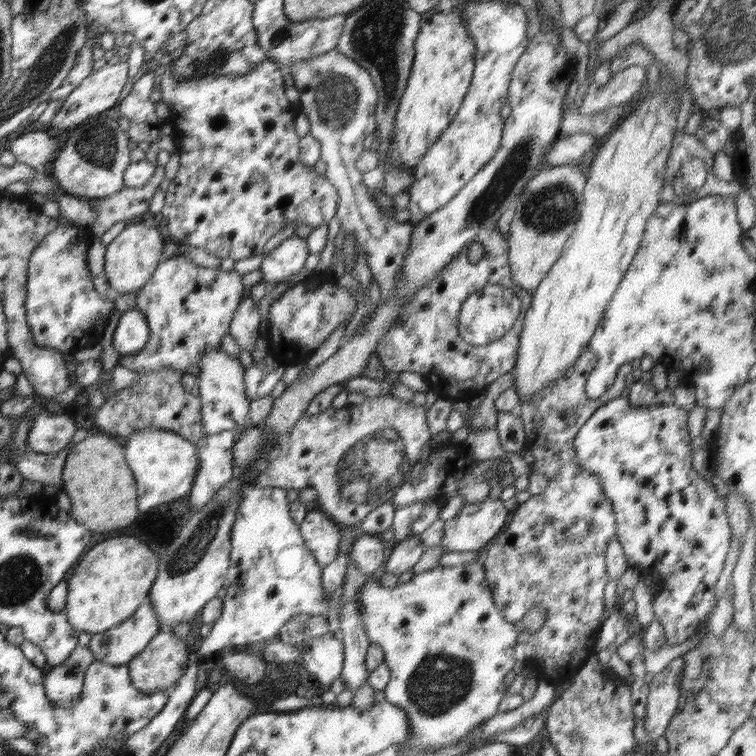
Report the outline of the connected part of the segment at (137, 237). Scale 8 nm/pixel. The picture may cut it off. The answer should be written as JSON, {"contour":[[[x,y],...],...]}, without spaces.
{"contour":[[[152,219],[128,225],[110,244],[107,244],[103,275],[107,278],[112,293],[128,294],[142,288],[150,280],[158,263],[165,258],[164,244],[165,237],[156,229],[156,223]]]}

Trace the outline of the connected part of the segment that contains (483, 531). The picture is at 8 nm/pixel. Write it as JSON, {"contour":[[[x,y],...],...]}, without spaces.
{"contour":[[[488,497],[484,502],[480,501],[479,503],[480,508],[474,514],[470,514],[466,508],[463,508],[458,516],[446,520],[444,534],[438,544],[440,548],[444,548],[447,552],[479,551],[480,548],[486,546],[490,540],[494,539],[506,528],[508,511],[500,499],[491,500]]]}

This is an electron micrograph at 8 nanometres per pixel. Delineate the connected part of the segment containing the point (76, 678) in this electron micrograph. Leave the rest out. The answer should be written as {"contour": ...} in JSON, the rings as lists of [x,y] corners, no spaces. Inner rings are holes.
{"contour":[[[77,644],[62,664],[47,667],[43,685],[48,700],[61,708],[74,706],[80,700],[87,668],[94,661],[92,651]]]}

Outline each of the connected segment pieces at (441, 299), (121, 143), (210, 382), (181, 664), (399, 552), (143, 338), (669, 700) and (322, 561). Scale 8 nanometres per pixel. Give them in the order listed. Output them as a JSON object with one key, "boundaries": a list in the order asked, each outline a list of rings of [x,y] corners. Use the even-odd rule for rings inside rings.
{"boundaries":[[[[496,224],[490,228],[481,230],[473,242],[480,242],[484,248],[485,257],[478,260],[477,264],[471,264],[468,261],[468,248],[472,244],[460,249],[460,253],[454,257],[454,260],[447,264],[434,280],[430,281],[424,288],[421,288],[414,296],[411,296],[403,306],[399,315],[395,318],[388,332],[382,337],[382,340],[376,347],[377,357],[382,362],[382,366],[387,372],[399,372],[405,374],[410,372],[421,372],[421,375],[427,379],[430,389],[438,394],[438,398],[449,400],[450,402],[468,402],[470,404],[478,401],[487,392],[487,388],[499,376],[511,372],[513,369],[517,352],[519,349],[520,333],[523,327],[521,319],[524,318],[532,300],[532,293],[518,287],[511,279],[511,270],[509,267],[509,241],[498,231]],[[488,285],[502,285],[514,291],[514,294],[520,299],[521,319],[517,324],[505,334],[504,338],[486,343],[481,347],[474,347],[464,342],[457,329],[458,313],[462,303],[473,292],[478,292]]],[[[102,114],[69,131],[66,146],[49,165],[50,173],[65,194],[87,199],[110,196],[125,187],[123,174],[131,163],[128,141],[129,135],[120,129],[118,120]]],[[[220,346],[210,348],[200,357],[201,368],[198,378],[199,399],[201,400],[202,428],[206,435],[218,434],[224,430],[242,431],[245,429],[250,400],[245,391],[245,368],[239,360],[228,356]]],[[[160,629],[150,644],[127,662],[131,683],[134,688],[144,692],[169,691],[184,674],[188,664],[186,641],[180,639],[172,630]]],[[[411,535],[405,538],[402,541],[399,541],[397,545],[392,549],[392,553],[388,556],[388,561],[383,566],[383,570],[379,573],[383,573],[383,571],[392,572],[392,574],[400,575],[407,570],[410,570],[417,562],[420,560],[422,553],[425,551],[426,546],[422,544],[422,541],[419,539],[418,535]]],[[[137,308],[121,313],[112,338],[115,351],[123,355],[137,353],[144,348],[149,337],[144,313]]],[[[680,656],[669,662],[660,672],[654,674],[649,682],[649,695],[644,716],[644,728],[650,744],[647,751],[654,747],[656,739],[665,735],[670,719],[674,716],[680,698],[680,681],[684,668]]],[[[321,510],[308,512],[299,528],[306,548],[311,550],[316,562],[322,568],[328,566],[339,552],[338,544],[343,528]]]]}

